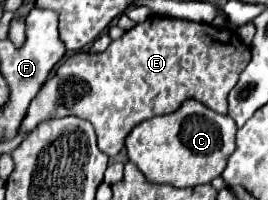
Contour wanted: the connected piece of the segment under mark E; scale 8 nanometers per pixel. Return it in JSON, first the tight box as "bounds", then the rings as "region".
{"bounds":[21,16,251,156],"region":[[[151,16],[141,24],[135,24],[127,30],[119,40],[113,40],[105,52],[75,52],[71,54],[51,76],[35,100],[31,102],[27,116],[21,124],[21,134],[31,132],[39,122],[49,118],[63,118],[63,116],[79,116],[89,120],[95,126],[99,138],[99,150],[107,156],[115,156],[125,142],[125,136],[131,128],[147,118],[157,114],[167,114],[177,110],[177,106],[185,98],[195,98],[203,102],[207,108],[227,114],[227,94],[237,84],[239,74],[251,60],[251,48],[239,40],[233,28],[221,30],[211,24],[193,22],[187,18],[171,18],[171,16]]]}

